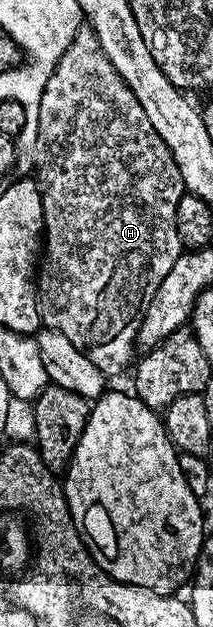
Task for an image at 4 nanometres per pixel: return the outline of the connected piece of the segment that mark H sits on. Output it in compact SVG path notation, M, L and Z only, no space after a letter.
M84 25L72 38L72 44L62 53L62 57L56 63L55 69L47 76L48 80L42 83L42 101L35 108L34 122L38 129L37 159L34 170L34 178L40 187L42 197L42 209L44 210L44 229L42 232L42 262L38 267L38 302L40 304L40 322L49 331L62 333L74 349L89 359L90 362L102 372L105 377L120 375L133 362L132 351L136 347L136 334L140 328L140 322L144 316L144 310L148 308L150 297L162 285L162 277L170 273L174 261L182 254L178 229L176 228L176 214L178 213L178 201L186 194L184 182L178 173L178 165L166 149L166 141L154 133L154 125L150 125L150 117L146 117L146 109L138 105L138 97L128 88L119 73L110 65L106 53L102 53L98 37L92 32L91 27Z

